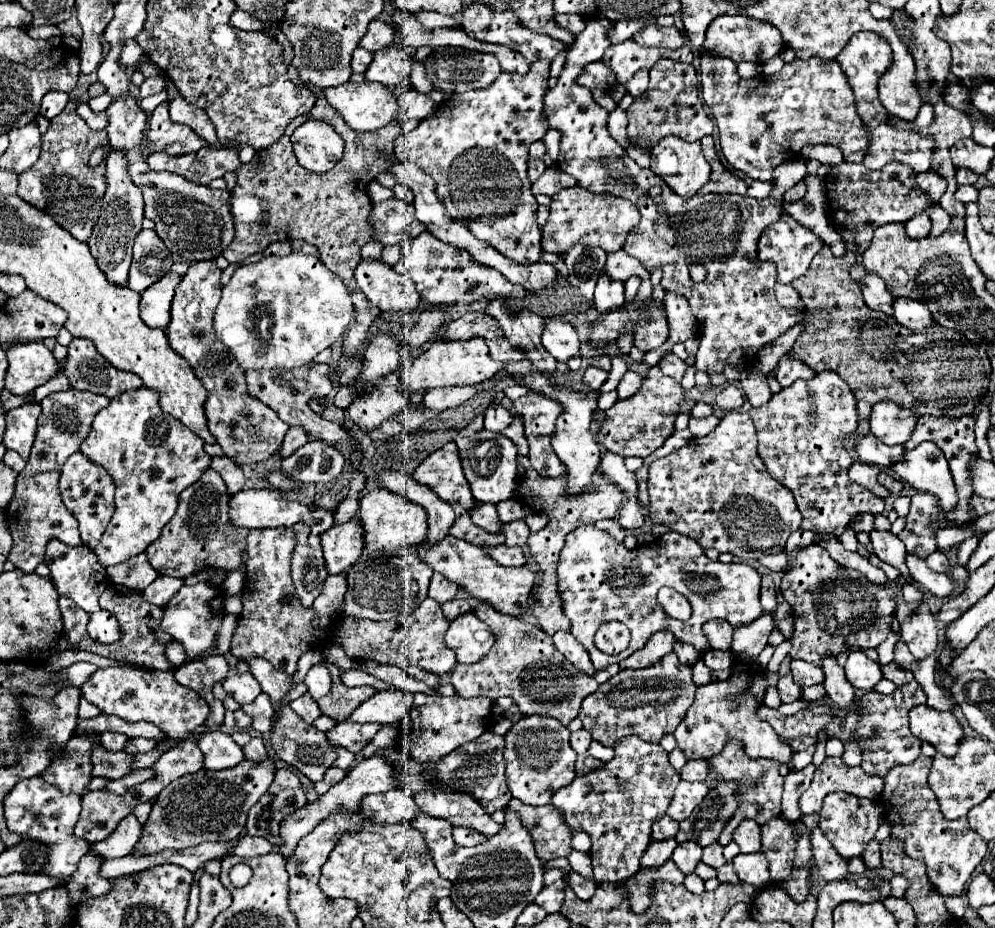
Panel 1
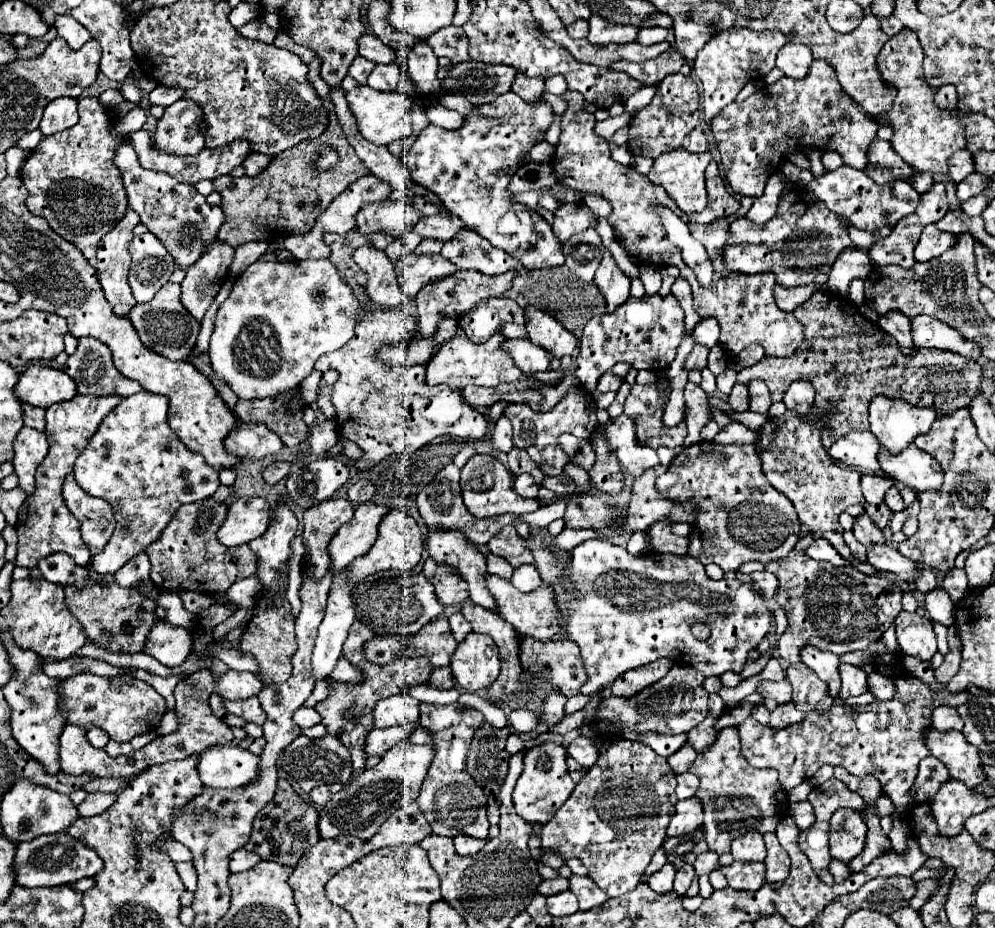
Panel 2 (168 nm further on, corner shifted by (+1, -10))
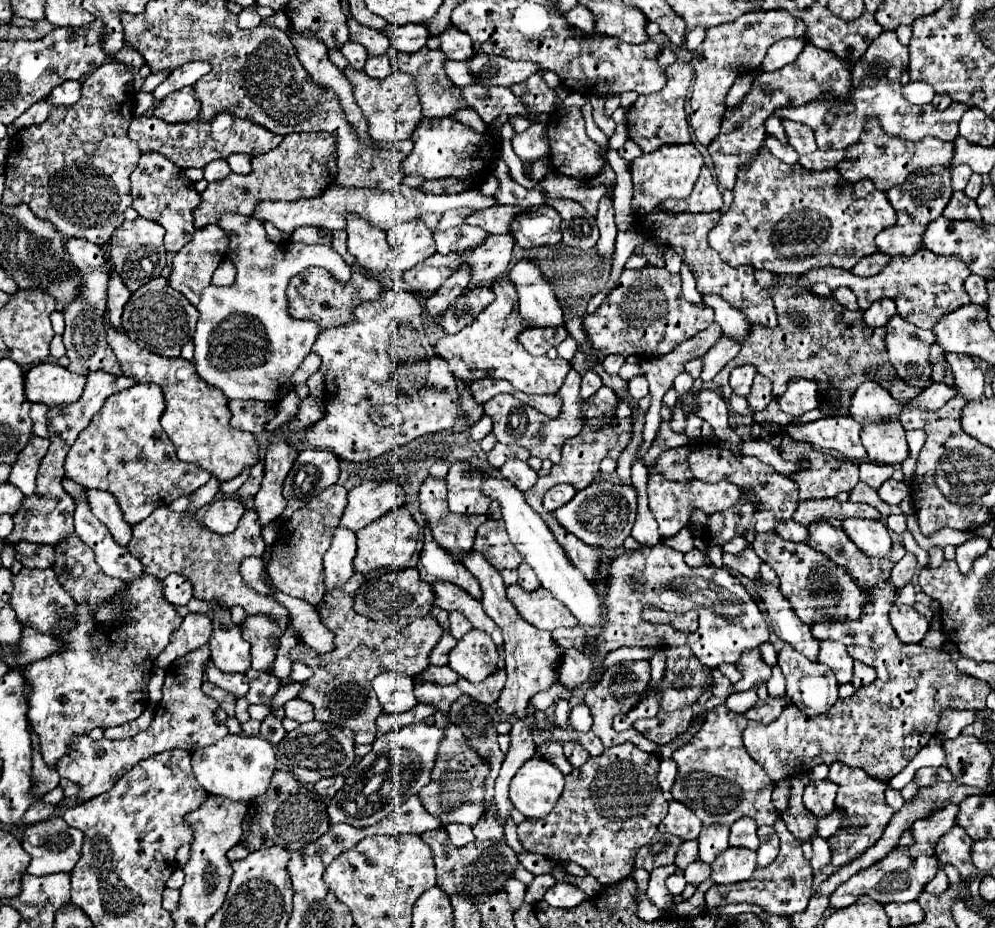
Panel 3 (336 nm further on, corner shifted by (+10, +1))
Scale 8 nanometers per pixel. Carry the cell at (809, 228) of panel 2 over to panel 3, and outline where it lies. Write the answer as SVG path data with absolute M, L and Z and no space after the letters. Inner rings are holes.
M766 148L760 150L756 162L740 172L736 188L732 190L734 202L730 210L724 212L720 222L710 230L710 248L732 268L750 264L756 270L770 270L774 274L806 274L806 270L824 266L850 270L862 256L876 252L874 236L896 222L896 212L880 190L874 190L868 198L848 198L844 190L836 190L836 178L840 178L836 168L812 172L800 164L784 164Z

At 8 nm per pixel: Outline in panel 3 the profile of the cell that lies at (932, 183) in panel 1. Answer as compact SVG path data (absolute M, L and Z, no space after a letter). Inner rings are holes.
M924 168L908 176L904 186L896 186L886 192L890 204L896 210L896 224L888 226L876 236L876 248L882 254L888 256L912 256L916 248L920 248L920 234L924 232L924 226L934 218L940 216L940 210L948 204L948 198L952 196L952 186L950 186L950 172L948 168Z

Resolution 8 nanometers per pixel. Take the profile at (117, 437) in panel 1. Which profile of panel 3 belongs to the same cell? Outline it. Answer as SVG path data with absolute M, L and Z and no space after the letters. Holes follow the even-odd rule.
M134 384L110 396L86 430L80 432L66 456L66 476L84 488L98 488L114 494L124 520L134 526L158 506L170 504L182 494L204 486L212 474L182 462L160 426L164 394L156 384Z

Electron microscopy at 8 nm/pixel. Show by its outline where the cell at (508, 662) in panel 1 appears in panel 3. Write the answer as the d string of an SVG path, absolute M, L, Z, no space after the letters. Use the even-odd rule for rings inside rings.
M440 582L436 586L432 586L436 600L434 606L444 608L444 610L460 610L474 628L484 630L492 636L494 644L498 648L502 648L502 630L496 626L496 622L492 622L492 618L488 618L480 606L480 602L476 598L472 598L466 590L460 590L460 586L452 586L450 582Z

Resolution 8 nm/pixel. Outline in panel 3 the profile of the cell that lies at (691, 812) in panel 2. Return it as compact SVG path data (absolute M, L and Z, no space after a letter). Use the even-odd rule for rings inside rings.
M670 800L670 810L668 810L666 818L660 822L658 830L676 834L682 840L694 840L694 838L698 838L702 826L700 826L700 820L696 818L696 814L692 814L692 810L686 804L682 804L678 800Z

